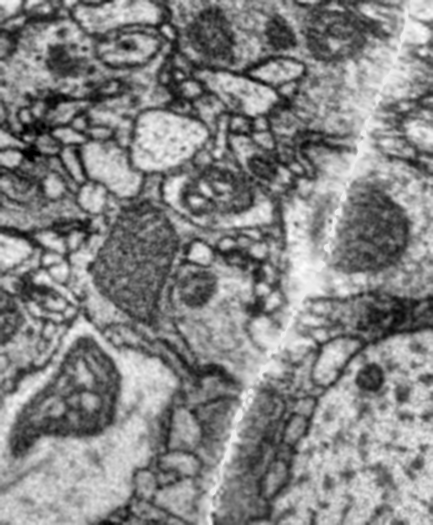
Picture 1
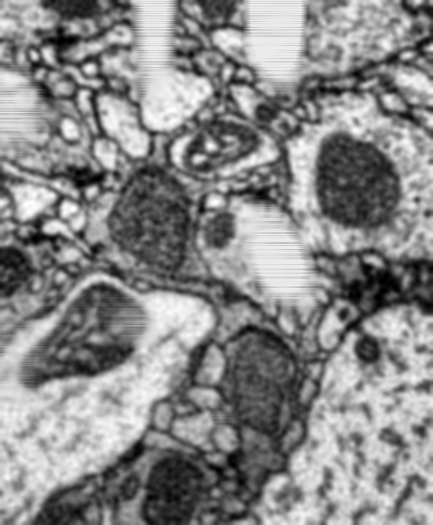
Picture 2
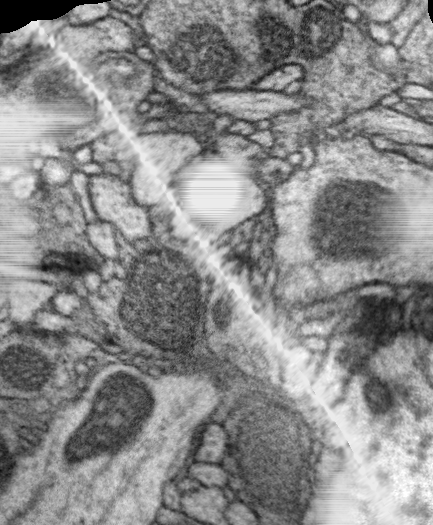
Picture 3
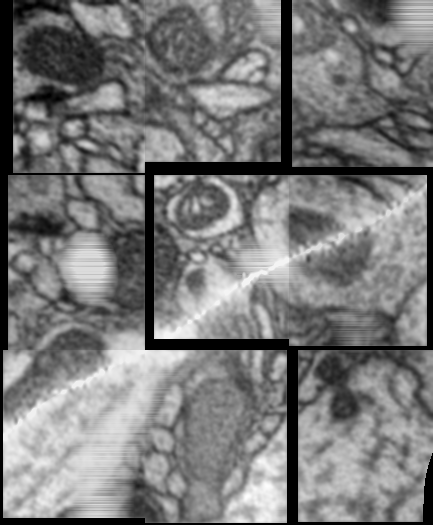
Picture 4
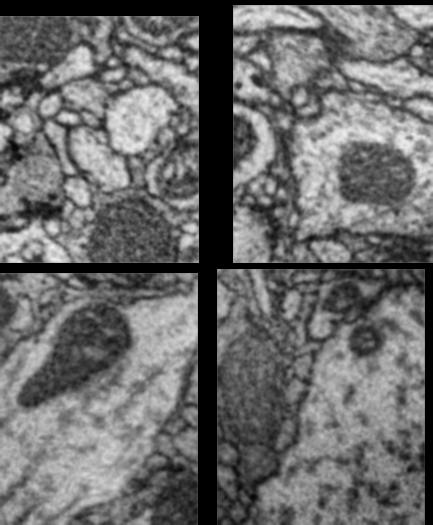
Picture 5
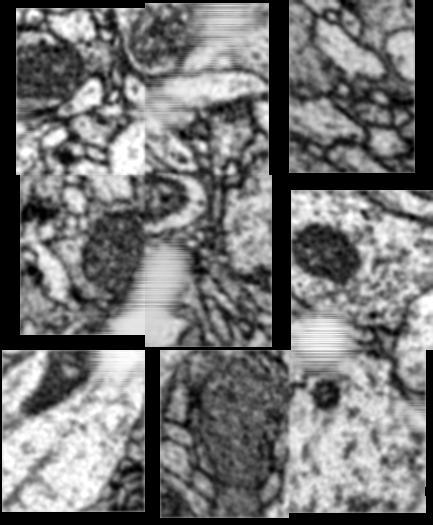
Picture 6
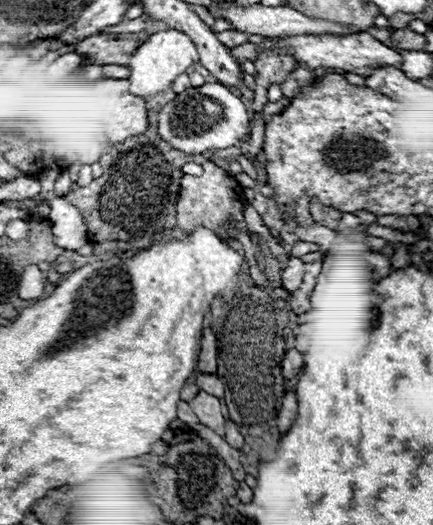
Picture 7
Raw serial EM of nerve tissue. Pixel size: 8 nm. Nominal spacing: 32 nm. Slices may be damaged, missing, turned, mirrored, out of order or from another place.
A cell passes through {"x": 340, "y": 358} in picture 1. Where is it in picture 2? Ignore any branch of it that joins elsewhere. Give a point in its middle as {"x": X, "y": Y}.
{"x": 339, "y": 316}

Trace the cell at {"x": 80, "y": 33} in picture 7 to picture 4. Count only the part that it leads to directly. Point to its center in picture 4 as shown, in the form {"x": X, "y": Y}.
{"x": 111, "y": 98}

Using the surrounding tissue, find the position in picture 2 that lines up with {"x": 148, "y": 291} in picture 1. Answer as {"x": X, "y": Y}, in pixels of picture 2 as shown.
{"x": 172, "y": 245}

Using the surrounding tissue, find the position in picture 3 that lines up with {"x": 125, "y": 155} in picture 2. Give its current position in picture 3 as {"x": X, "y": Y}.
{"x": 124, "y": 236}

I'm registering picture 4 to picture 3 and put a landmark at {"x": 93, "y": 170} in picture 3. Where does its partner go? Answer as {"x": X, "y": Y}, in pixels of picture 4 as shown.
{"x": 86, "y": 146}

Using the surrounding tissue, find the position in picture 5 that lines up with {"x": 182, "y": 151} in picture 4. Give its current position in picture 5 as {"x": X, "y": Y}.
{"x": 174, "y": 106}

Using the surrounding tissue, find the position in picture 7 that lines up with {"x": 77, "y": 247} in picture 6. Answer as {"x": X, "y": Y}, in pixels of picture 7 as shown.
{"x": 91, "y": 193}

